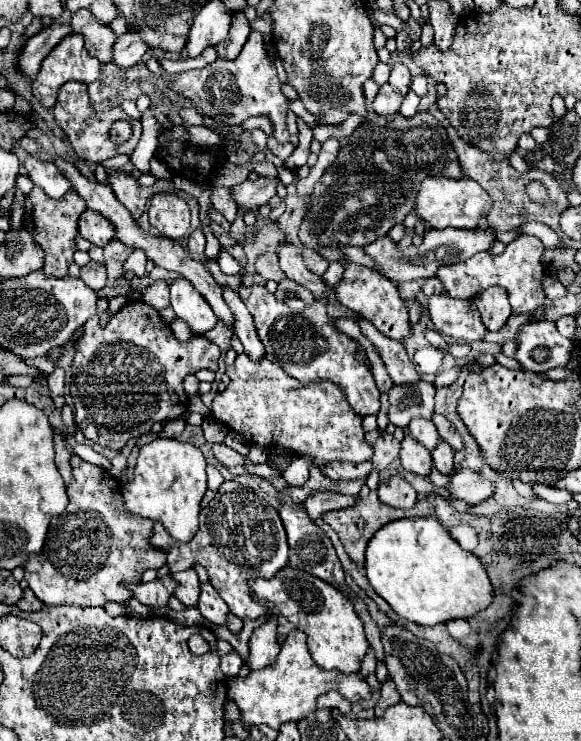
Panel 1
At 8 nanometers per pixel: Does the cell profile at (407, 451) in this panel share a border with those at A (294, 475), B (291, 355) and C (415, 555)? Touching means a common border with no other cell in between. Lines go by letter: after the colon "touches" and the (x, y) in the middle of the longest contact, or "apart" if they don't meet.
A: apart
B: apart
C: apart

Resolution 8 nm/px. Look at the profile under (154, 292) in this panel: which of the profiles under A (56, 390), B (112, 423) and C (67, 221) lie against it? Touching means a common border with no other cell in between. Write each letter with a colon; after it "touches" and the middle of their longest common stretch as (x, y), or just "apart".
A: apart
B: touches (148, 303)
C: apart

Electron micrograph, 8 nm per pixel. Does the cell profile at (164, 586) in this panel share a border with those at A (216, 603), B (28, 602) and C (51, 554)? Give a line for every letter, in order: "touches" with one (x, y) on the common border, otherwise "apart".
A: apart
B: apart
C: touches (132, 587)

